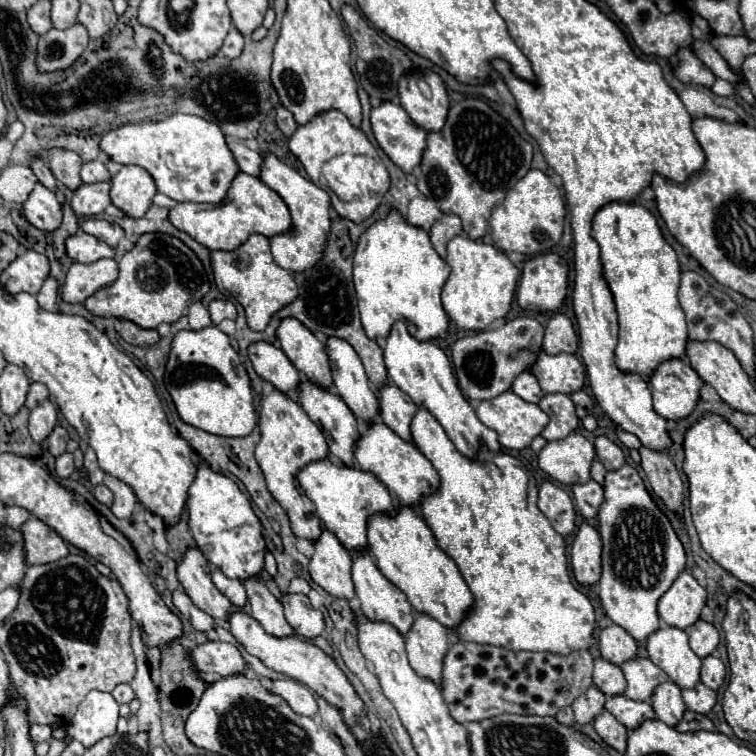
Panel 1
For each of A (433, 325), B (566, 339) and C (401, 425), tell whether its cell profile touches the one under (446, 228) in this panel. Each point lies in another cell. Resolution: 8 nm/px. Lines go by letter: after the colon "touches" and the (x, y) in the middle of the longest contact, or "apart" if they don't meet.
A: touches (433, 246)
B: apart
C: apart

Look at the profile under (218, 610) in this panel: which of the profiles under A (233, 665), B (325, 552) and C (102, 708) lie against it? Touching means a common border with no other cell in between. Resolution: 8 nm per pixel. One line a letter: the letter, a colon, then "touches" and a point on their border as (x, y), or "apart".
A: apart
B: apart
C: apart

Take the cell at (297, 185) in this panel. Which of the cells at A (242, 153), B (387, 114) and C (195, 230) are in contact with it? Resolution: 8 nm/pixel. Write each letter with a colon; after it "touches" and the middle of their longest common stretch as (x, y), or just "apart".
A: touches (260, 166)
B: apart
C: touches (286, 206)

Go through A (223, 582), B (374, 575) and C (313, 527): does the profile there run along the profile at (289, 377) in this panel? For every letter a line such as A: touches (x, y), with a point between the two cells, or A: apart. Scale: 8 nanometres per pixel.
A: apart
B: apart
C: touches (281, 392)

